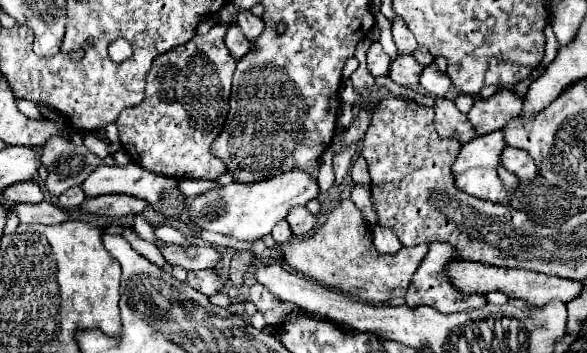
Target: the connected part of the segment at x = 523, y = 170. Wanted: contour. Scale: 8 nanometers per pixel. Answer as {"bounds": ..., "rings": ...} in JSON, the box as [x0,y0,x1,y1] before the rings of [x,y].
{"bounds":[500,147,536,181],"rings":[[[506,147],[502,153],[502,159],[500,159],[500,165],[506,167],[510,173],[514,173],[520,181],[528,181],[528,179],[536,177],[536,165],[526,151]]]}

